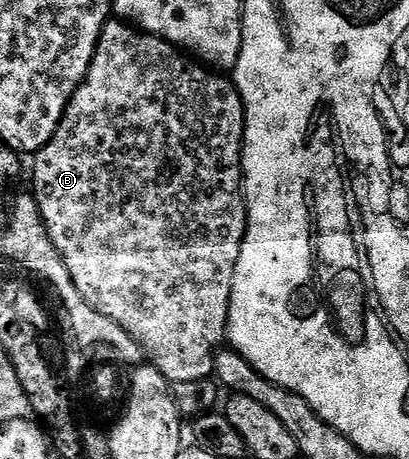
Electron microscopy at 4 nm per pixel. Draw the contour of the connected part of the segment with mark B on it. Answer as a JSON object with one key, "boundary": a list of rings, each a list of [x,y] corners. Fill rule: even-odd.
{"boundary":[[[109,20],[106,21],[105,27],[101,29],[101,35],[95,48],[95,56],[91,60],[91,68],[87,72],[85,81],[79,84],[79,88],[71,96],[55,136],[51,136],[49,143],[37,151],[32,159],[32,162],[34,162],[31,193],[39,204],[39,212],[41,213],[41,219],[45,222],[49,239],[53,241],[59,256],[67,264],[67,272],[71,272],[71,280],[75,280],[75,288],[79,288],[79,296],[83,296],[83,300],[87,300],[87,304],[91,304],[91,308],[95,308],[95,312],[103,312],[103,316],[108,316],[109,319],[115,320],[115,324],[119,324],[119,328],[123,328],[123,332],[130,334],[145,349],[146,359],[171,384],[179,381],[199,382],[205,379],[212,379],[215,374],[217,355],[227,342],[229,309],[231,308],[231,292],[233,291],[233,281],[235,280],[235,268],[237,267],[239,252],[241,251],[241,245],[245,239],[247,229],[247,207],[243,201],[243,171],[241,169],[244,141],[245,105],[241,99],[241,93],[237,91],[236,85],[224,73],[214,72],[212,69],[206,68],[200,61],[194,60],[190,55],[178,50],[176,46],[171,45],[171,43],[159,36],[146,34],[145,31],[138,30],[136,26],[124,20]]]}

